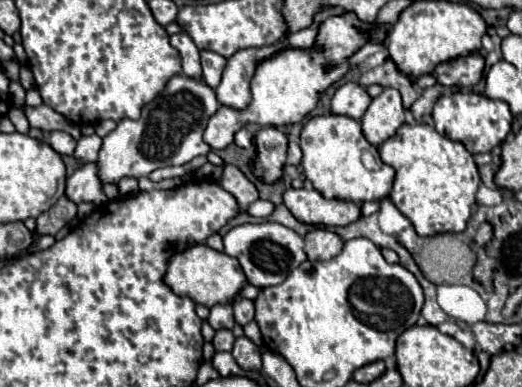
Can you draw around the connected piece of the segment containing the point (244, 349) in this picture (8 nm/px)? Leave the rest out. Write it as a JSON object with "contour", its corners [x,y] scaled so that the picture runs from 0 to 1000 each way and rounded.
{"contour":[[[456,871],[444,902],[444,917],[452,928],[452,938],[467,953],[467,959],[498,959],[502,953],[502,933],[498,933],[498,907],[494,897],[475,876],[475,871]]]}

